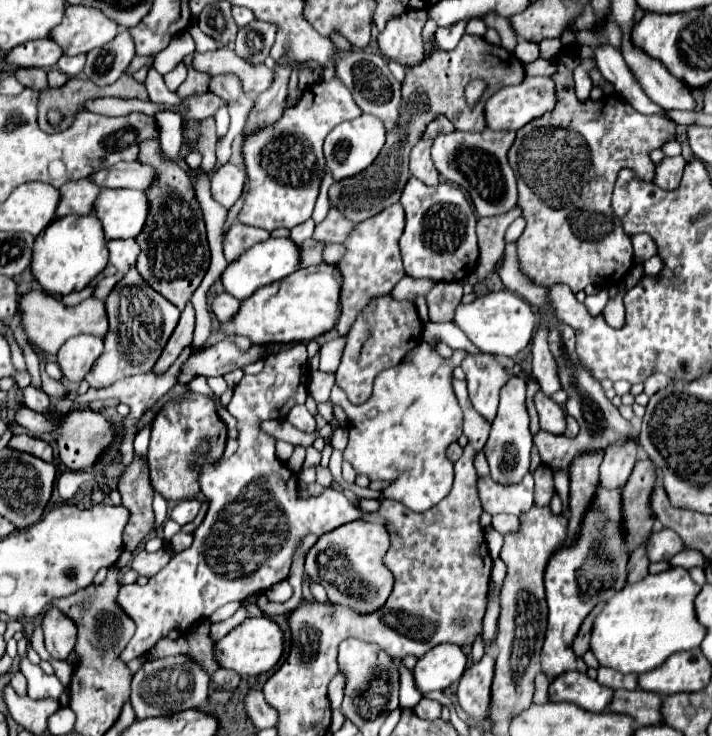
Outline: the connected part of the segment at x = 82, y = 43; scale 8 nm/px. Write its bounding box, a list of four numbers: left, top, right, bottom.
[49,6,117,56]

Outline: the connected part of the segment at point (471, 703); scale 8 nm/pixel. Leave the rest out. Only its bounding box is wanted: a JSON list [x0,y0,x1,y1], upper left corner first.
[457,654,495,718]

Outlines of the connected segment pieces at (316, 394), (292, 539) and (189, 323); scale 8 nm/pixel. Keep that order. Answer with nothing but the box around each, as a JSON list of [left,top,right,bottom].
[[309,370,335,402],[115,342,369,662],[153,302,195,374]]

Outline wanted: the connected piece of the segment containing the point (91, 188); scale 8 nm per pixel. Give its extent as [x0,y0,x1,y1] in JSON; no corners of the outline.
[57,178,101,216]

